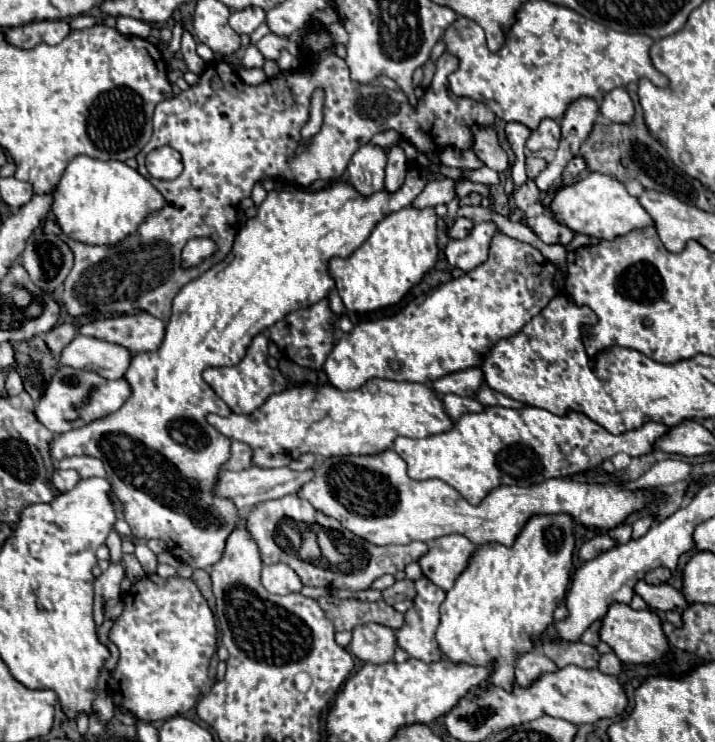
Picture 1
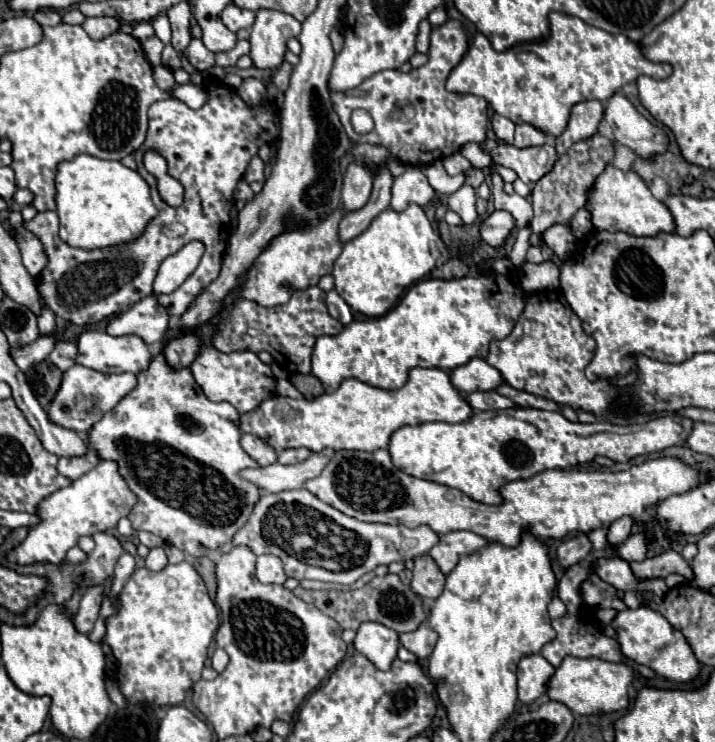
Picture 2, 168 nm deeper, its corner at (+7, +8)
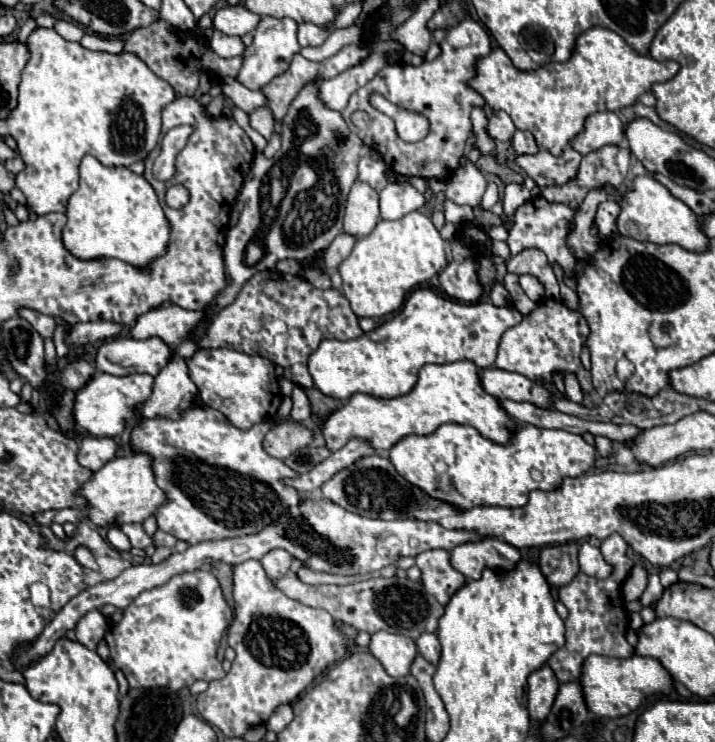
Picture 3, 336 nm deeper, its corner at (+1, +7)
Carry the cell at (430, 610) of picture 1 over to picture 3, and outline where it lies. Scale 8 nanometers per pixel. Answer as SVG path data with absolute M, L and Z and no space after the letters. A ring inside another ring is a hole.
M422 634L416 640L416 646L418 646L418 652L420 652L422 658L426 658L434 666L438 664L438 660L440 660L440 642L438 642L436 634Z

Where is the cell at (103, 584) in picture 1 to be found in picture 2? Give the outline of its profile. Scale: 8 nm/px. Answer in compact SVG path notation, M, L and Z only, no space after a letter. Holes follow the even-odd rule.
M104 585L100 587L88 587L80 599L80 607L76 611L74 617L74 625L78 627L78 631L88 633L100 613L100 605L102 605L102 593L104 593Z

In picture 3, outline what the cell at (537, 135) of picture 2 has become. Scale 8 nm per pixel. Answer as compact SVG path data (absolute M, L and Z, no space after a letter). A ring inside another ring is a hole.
M516 130L512 136L512 148L516 154L536 154L540 148L534 142L534 136L524 130Z

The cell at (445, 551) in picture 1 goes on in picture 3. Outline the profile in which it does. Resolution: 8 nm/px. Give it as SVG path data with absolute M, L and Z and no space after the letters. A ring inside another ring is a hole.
M484 538L480 542L466 542L450 550L452 566L468 580L478 580L486 568L494 572L514 570L522 560L518 548L498 538Z

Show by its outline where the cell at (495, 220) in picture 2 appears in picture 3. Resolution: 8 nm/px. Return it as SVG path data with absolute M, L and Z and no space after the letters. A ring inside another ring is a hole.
M534 196L526 204L522 204L514 214L514 226L508 232L508 246L512 256L522 252L524 248L538 248L548 256L550 264L558 264L566 276L574 274L574 268L578 264L578 258L570 252L566 246L566 236L572 228L572 220L576 216L576 208L570 208L566 204L548 202L544 196Z

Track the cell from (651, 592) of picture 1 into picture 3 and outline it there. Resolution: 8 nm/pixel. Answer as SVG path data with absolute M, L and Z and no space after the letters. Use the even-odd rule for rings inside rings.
M582 542L582 544L580 544L578 564L580 564L580 572L584 572L586 576L606 578L606 576L610 576L610 572L612 572L610 564L604 562L600 550L594 548L594 546L590 546L588 542Z

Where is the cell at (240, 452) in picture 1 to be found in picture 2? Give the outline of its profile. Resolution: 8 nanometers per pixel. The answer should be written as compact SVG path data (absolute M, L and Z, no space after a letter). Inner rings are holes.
M242 435L240 445L262 467L264 465L272 465L276 461L276 457L278 457L276 451L270 445L266 445L260 437L254 437L254 435Z

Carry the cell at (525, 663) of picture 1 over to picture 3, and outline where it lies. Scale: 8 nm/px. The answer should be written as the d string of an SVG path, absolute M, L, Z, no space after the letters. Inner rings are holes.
M542 666L528 678L528 712L530 718L536 722L542 722L556 698L558 692L558 680L554 672L548 666Z

